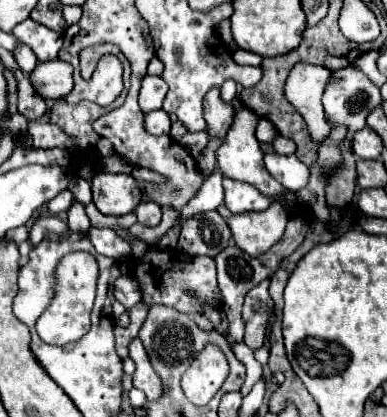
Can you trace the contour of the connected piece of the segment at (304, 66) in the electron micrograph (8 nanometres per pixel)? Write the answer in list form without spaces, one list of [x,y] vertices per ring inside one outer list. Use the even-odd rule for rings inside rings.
[[[297,63],[285,83],[285,97],[289,103],[303,115],[311,139],[315,143],[323,141],[329,135],[329,123],[325,121],[321,95],[331,77],[327,67],[311,65],[311,63]]]

